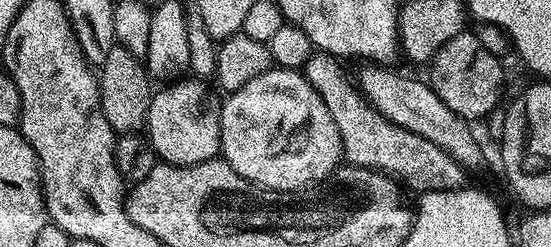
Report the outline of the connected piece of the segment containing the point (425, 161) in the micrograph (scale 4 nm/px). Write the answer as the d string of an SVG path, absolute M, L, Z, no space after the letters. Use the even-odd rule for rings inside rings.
M317 51L304 63L302 75L326 102L330 118L338 126L342 156L349 165L358 168L374 168L395 178L401 185L410 187L416 194L452 194L466 179L464 169L454 162L434 142L426 142L418 134L397 124L391 124L375 106L364 99L364 93L344 73L339 59L326 52ZM409 184L409 185L408 185Z

